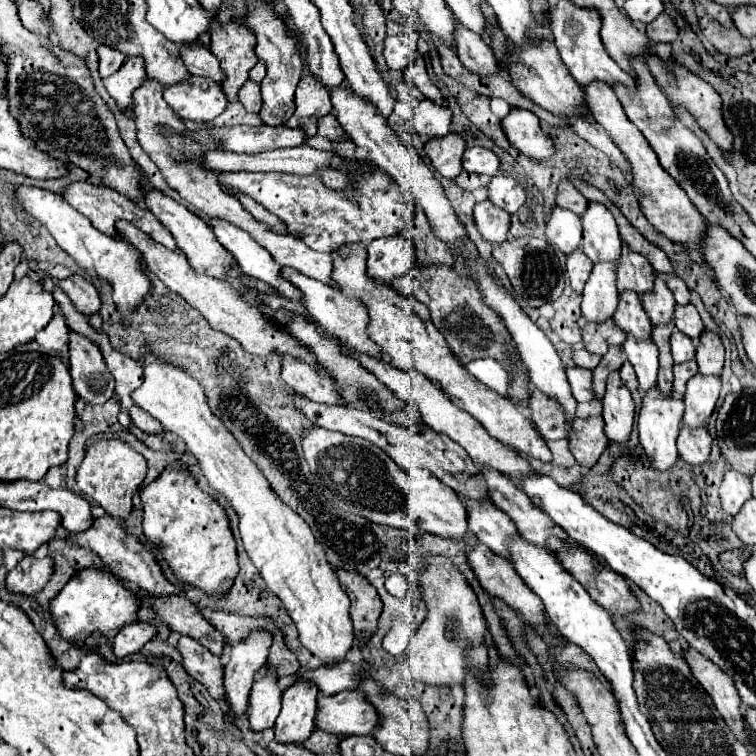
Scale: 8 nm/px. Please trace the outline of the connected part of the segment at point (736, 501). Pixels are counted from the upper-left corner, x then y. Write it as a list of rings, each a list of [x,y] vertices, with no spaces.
[[[728,470],[720,486],[720,498],[722,498],[724,510],[728,514],[736,514],[742,508],[742,504],[752,498],[750,478],[738,470]]]

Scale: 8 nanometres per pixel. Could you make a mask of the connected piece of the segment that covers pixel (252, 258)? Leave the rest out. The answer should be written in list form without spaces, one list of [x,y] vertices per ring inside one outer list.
[[[210,218],[208,226],[246,274],[252,274],[254,278],[264,278],[264,282],[272,282],[272,286],[276,286],[280,294],[292,294],[292,298],[300,298],[300,292],[292,290],[292,286],[288,286],[288,282],[278,276],[280,264],[248,232],[222,218]]]

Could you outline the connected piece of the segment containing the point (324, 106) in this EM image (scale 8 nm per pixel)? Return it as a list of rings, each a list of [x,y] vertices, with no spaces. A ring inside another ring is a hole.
[[[310,74],[302,76],[296,88],[296,112],[286,122],[292,128],[304,128],[312,138],[316,136],[316,120],[332,110],[328,90]]]

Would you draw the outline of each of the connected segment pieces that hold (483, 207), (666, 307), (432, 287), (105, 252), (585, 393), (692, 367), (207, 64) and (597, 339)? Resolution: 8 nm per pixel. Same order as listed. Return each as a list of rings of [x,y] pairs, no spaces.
[[[490,200],[478,202],[474,206],[474,222],[484,240],[492,244],[500,244],[508,238],[510,230],[510,214],[492,204]]]
[[[654,272],[654,288],[652,292],[642,296],[642,306],[652,324],[668,324],[672,320],[676,300],[672,298],[672,292],[666,286],[666,282],[656,272]]]
[[[412,266],[408,274],[398,276],[392,280],[394,290],[398,290],[404,296],[414,296],[420,302],[424,302],[430,308],[432,322],[436,328],[444,334],[448,346],[456,354],[456,358],[462,364],[468,364],[476,358],[494,358],[500,362],[510,376],[508,384],[508,398],[512,398],[514,404],[528,404],[528,390],[530,390],[530,376],[528,368],[524,366],[516,344],[512,336],[508,334],[508,328],[504,326],[504,320],[496,310],[492,310],[484,298],[476,282],[464,278],[464,274],[458,274],[452,266]]]
[[[20,186],[18,200],[28,210],[28,214],[38,218],[52,232],[54,240],[76,260],[78,266],[82,266],[84,270],[92,270],[96,276],[112,284],[112,298],[122,314],[130,314],[142,302],[142,298],[148,296],[150,282],[145,273],[143,274],[141,268],[143,256],[138,250],[128,248],[124,240],[116,240],[116,238],[108,238],[106,234],[100,234],[82,214],[76,214],[76,210],[68,206],[68,202],[64,202],[60,196],[48,190]]]
[[[566,368],[566,376],[576,402],[592,402],[596,398],[592,388],[592,370],[586,368]]]
[[[696,360],[690,362],[682,362],[682,364],[674,364],[674,394],[676,396],[684,396],[686,390],[686,382],[698,372],[698,364]]]
[[[196,46],[196,50],[184,50],[182,60],[190,74],[212,78],[216,84],[224,82],[224,72],[222,72],[216,56],[208,48]]]
[[[610,318],[608,322],[602,322],[602,324],[586,322],[584,328],[582,328],[582,338],[584,338],[584,344],[586,344],[586,348],[590,352],[604,354],[604,350],[608,350],[610,344],[622,346],[624,332],[618,330],[616,324],[614,324],[614,320]]]

